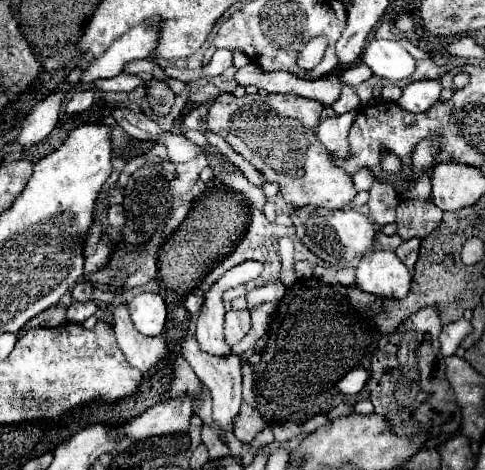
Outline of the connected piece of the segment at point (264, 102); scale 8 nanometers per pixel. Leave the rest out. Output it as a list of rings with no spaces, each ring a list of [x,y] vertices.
[[[221,93],[215,97],[213,105],[209,107],[207,125],[213,133],[221,135],[243,159],[247,159],[267,181],[279,185],[279,193],[287,207],[299,209],[305,205],[315,205],[325,209],[341,209],[357,195],[357,191],[353,187],[351,177],[345,175],[345,171],[339,171],[339,167],[333,167],[333,163],[329,163],[327,149],[321,147],[321,143],[317,143],[315,125],[321,117],[321,111],[323,105],[319,101],[305,99],[293,93],[285,93],[285,95],[251,93],[243,97],[235,97],[233,93]]]

